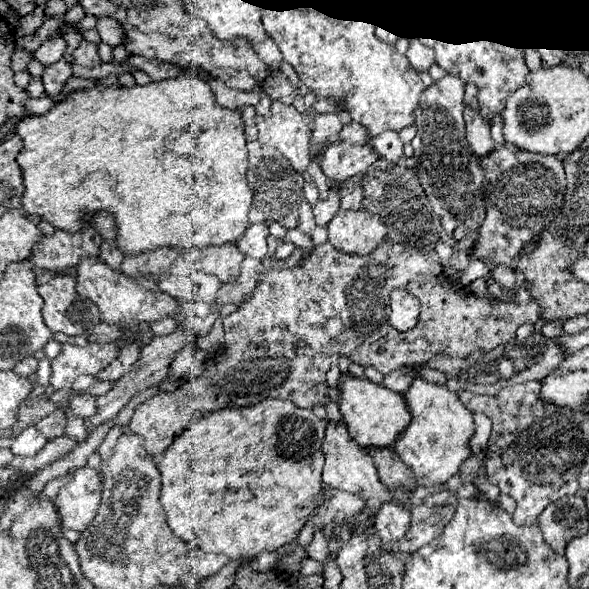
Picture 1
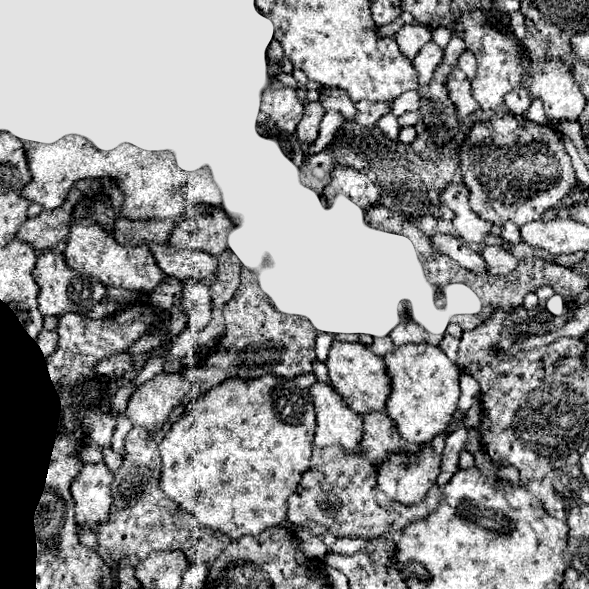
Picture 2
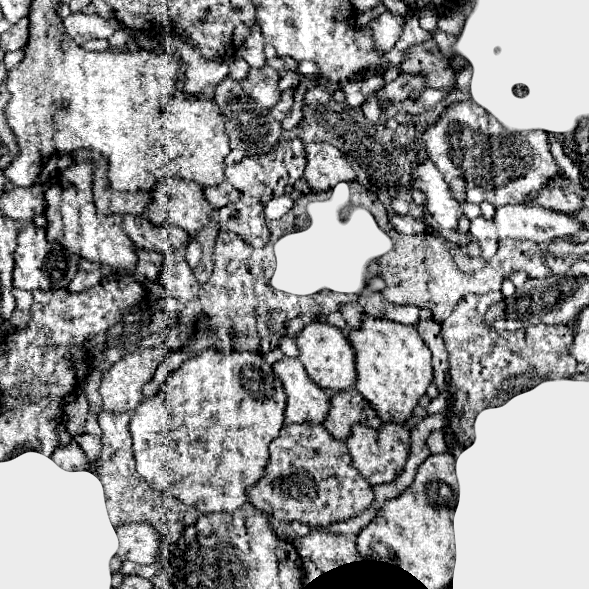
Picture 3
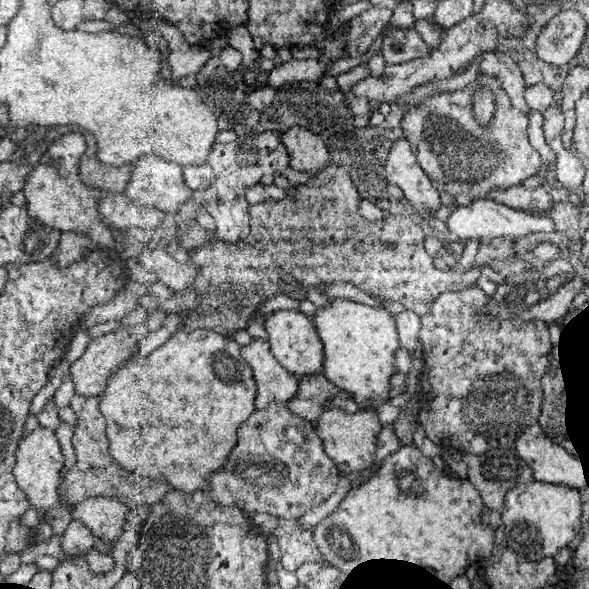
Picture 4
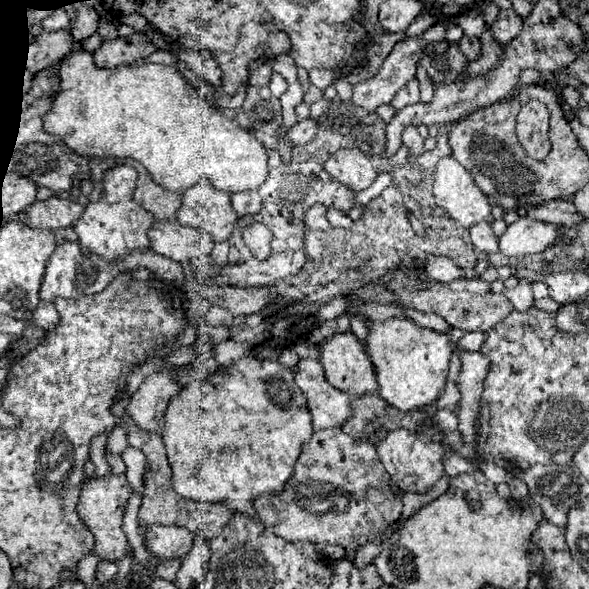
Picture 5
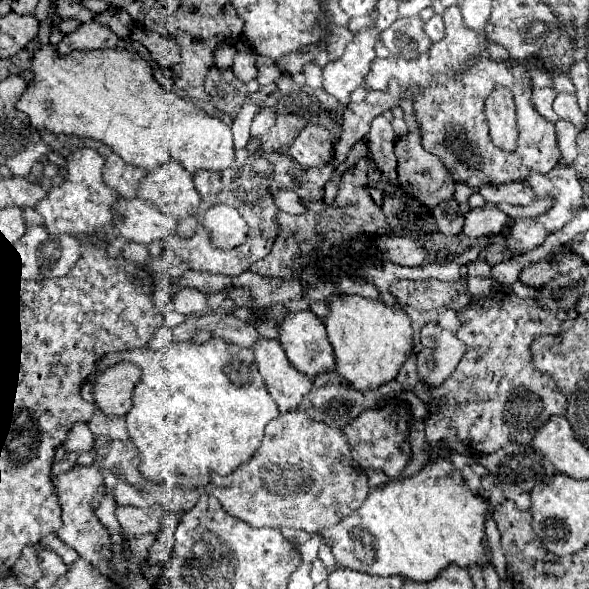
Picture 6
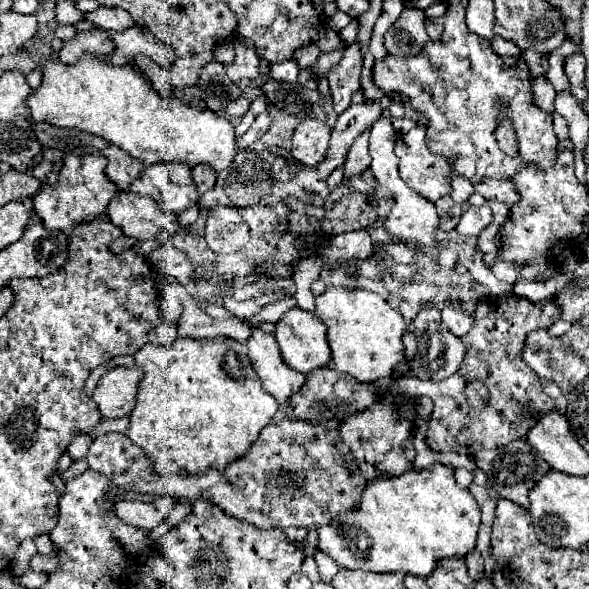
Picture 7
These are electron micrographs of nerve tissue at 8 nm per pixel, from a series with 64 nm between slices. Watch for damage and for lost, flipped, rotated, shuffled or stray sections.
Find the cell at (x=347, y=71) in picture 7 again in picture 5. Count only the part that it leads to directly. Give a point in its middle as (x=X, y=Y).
(x=401, y=66)

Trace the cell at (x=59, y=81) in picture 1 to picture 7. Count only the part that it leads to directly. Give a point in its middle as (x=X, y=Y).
(x=10, y=30)

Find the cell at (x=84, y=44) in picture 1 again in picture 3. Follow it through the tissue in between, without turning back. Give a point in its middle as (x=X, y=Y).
(x=81, y=27)

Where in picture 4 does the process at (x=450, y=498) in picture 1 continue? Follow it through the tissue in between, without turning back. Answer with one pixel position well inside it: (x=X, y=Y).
(x=279, y=468)

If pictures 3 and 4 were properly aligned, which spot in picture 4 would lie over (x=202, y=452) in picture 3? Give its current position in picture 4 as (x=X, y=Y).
(x=173, y=436)

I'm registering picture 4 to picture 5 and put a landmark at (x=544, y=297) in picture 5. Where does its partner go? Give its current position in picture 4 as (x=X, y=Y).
(x=488, y=278)

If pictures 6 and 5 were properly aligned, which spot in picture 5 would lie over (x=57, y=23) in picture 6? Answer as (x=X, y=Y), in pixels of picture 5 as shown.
(x=92, y=38)

